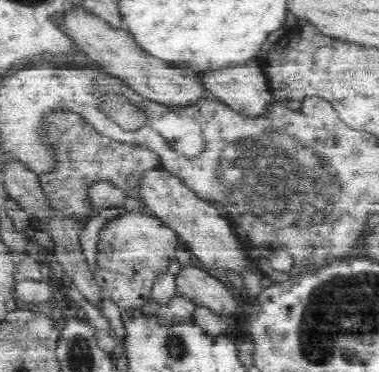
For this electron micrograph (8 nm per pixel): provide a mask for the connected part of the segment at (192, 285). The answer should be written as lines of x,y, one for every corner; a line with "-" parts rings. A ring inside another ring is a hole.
192,265
181,268
176,276
176,290
180,295
219,316
236,313
237,303
221,281
206,270

